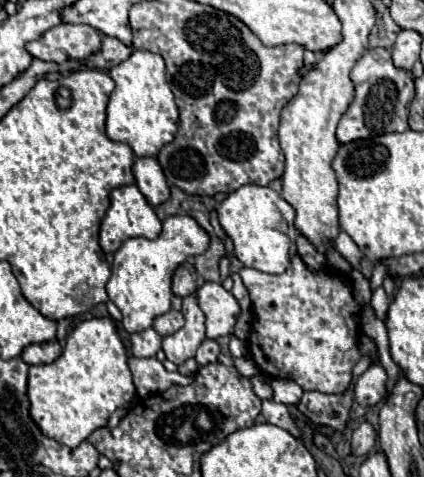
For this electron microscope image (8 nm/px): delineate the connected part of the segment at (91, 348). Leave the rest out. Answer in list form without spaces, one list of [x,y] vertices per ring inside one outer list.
[[[112,318],[78,322],[54,362],[30,366],[26,394],[30,400],[30,418],[40,432],[70,448],[76,448],[96,428],[104,426],[114,410],[128,408],[136,396],[136,388],[128,368],[126,346]]]

